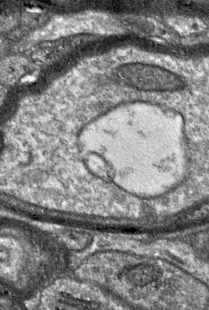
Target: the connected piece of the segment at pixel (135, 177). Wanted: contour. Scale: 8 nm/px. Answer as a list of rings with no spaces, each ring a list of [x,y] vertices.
[[[120,104],[87,123],[79,132],[78,142],[83,154],[96,153],[107,162],[112,182],[141,198],[160,196],[187,176],[184,118],[156,104]]]

